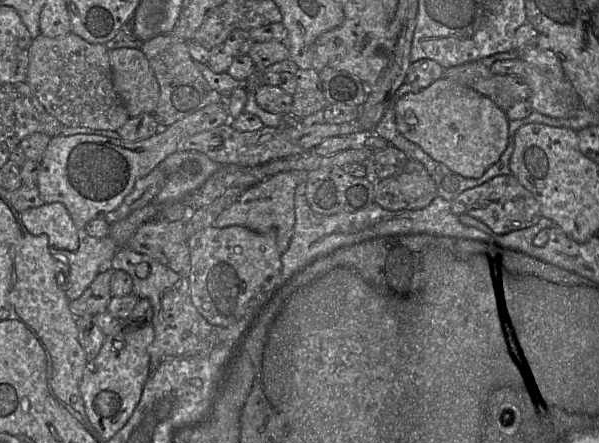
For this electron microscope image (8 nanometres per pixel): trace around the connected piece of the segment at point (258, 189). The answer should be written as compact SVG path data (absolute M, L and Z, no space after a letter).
M307 171L281 172L248 187L236 201L219 214L213 226L216 228L241 226L257 233L275 229L277 248L282 254L289 247L295 224L295 188L301 183L306 183L306 179Z

